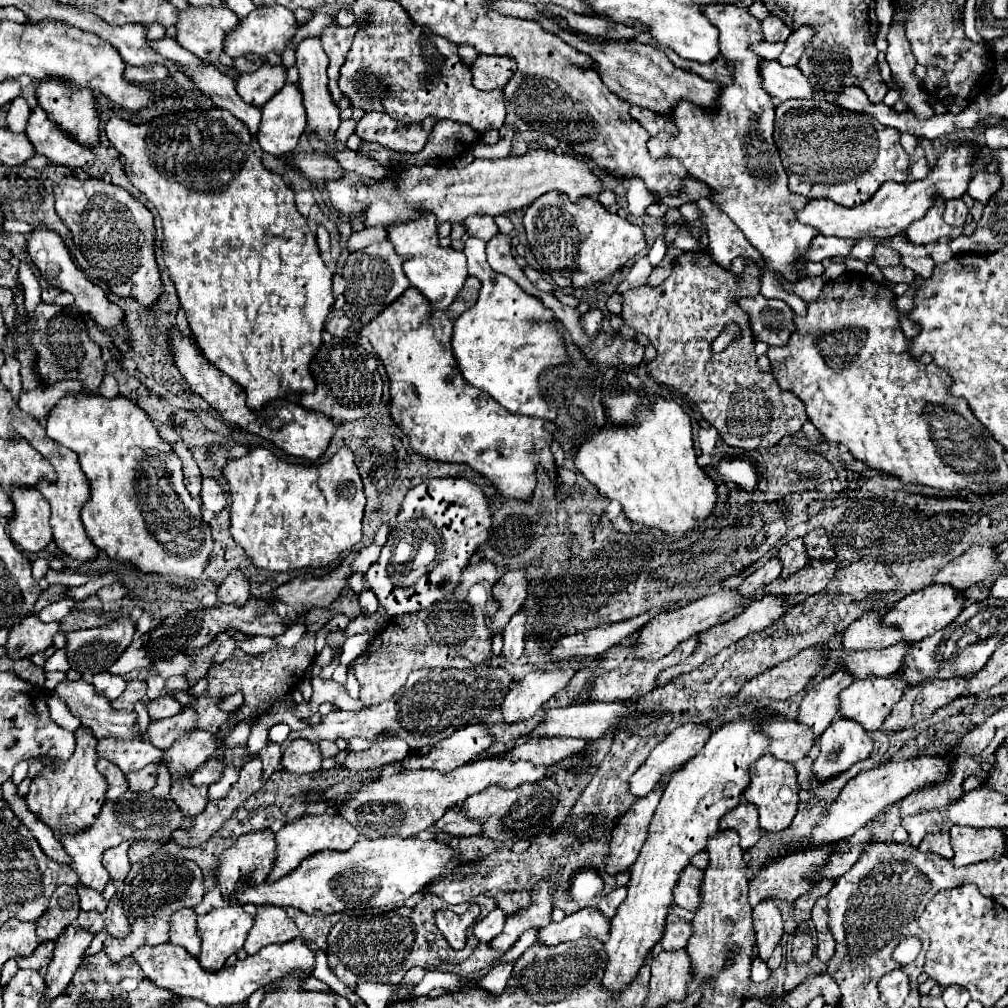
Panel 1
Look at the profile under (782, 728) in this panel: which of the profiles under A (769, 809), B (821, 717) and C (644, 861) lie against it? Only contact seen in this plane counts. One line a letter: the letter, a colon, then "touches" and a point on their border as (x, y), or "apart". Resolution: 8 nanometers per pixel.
A: touches (779, 759)
B: touches (808, 726)
C: touches (767, 734)

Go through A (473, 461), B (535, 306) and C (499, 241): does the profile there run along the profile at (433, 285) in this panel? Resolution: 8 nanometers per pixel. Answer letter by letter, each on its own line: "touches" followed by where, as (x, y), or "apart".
A: touches (426, 298)
B: touches (466, 262)
C: apart

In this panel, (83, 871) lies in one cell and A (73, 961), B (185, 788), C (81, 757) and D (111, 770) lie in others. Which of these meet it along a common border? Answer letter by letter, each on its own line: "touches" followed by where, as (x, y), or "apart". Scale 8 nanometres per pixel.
A: apart
B: touches (174, 801)
C: touches (83, 828)
D: touches (120, 796)

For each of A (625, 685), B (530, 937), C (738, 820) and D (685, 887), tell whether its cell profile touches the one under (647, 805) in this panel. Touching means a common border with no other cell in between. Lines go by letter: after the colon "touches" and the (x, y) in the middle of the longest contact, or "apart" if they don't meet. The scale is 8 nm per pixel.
A: apart
B: apart
C: apart
D: apart

